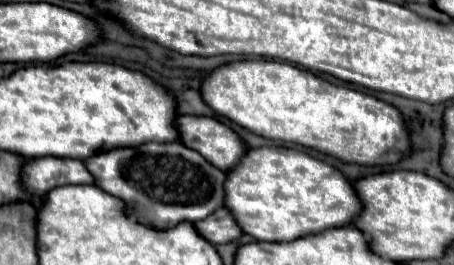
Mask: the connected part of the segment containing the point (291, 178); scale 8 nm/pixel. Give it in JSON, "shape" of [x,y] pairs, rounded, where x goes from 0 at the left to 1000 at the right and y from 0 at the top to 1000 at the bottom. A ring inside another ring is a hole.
{"shape":[[[555,558],[533,596],[529,626],[502,649],[502,679],[493,687],[498,717],[498,777],[520,815],[533,868],[564,906],[586,913],[643,913],[670,898],[678,883],[714,875],[722,860],[771,853],[797,808],[797,762],[780,709],[780,687],[753,657],[744,634],[727,626],[714,604],[683,589],[678,574],[661,574],[652,558]]]}

